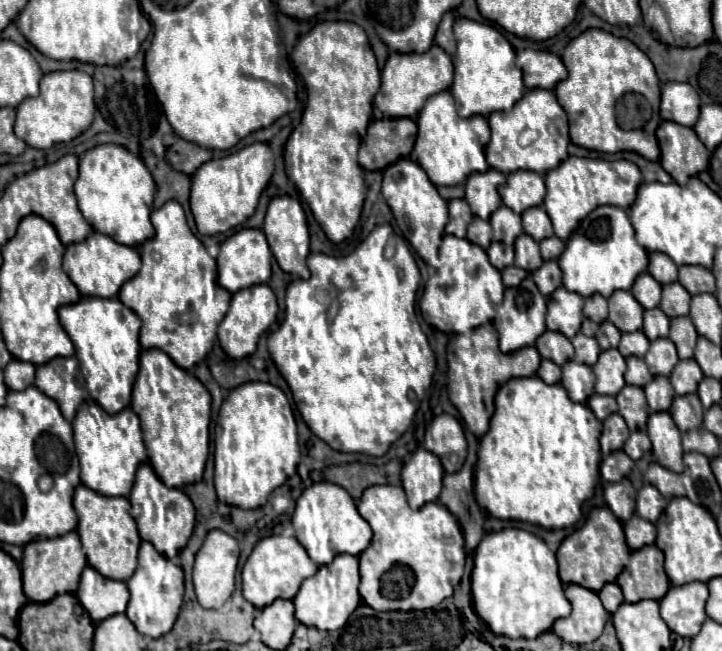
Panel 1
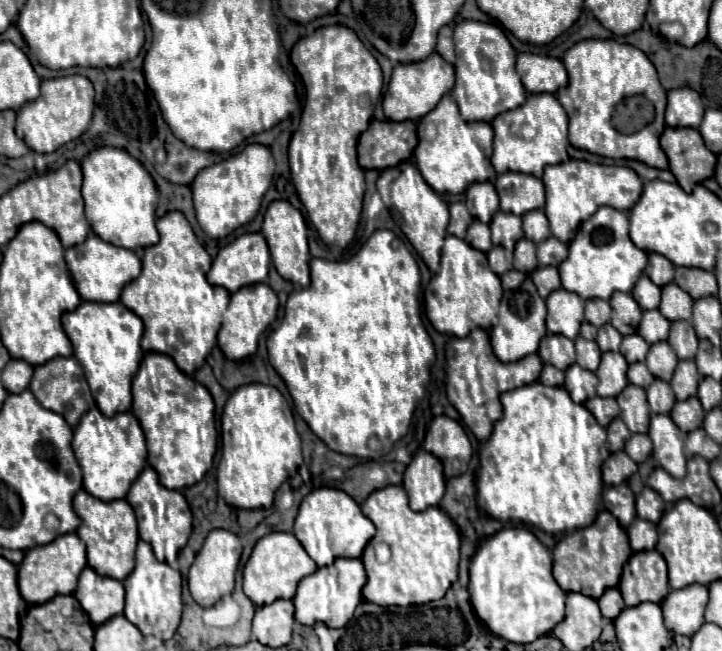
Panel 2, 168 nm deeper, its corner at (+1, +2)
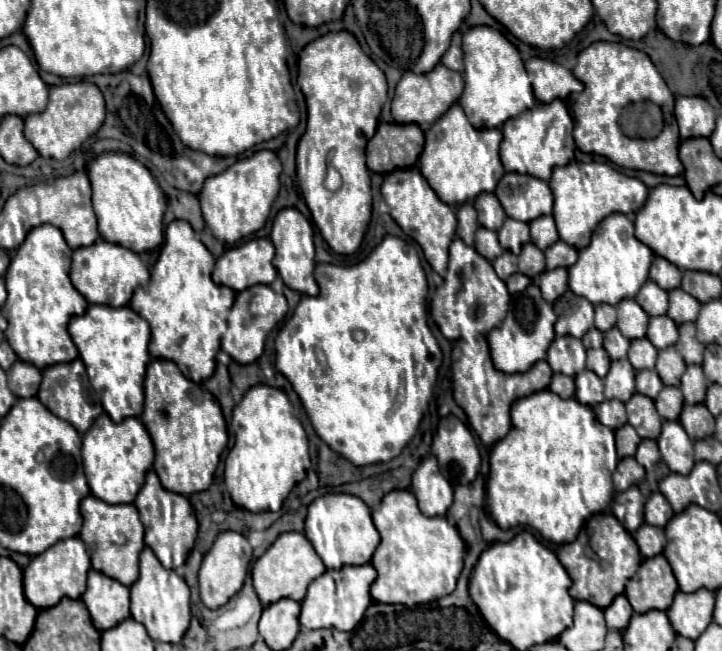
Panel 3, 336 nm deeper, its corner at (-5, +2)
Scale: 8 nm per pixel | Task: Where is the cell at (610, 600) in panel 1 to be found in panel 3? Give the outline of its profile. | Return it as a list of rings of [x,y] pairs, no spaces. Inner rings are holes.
[[[620,595],[620,597],[616,597],[616,601],[612,601],[612,605],[608,605],[608,609],[604,609],[604,613],[606,613],[608,627],[624,631],[628,627],[628,621],[630,621],[634,609],[632,609],[632,605],[628,605],[628,599],[624,595]]]

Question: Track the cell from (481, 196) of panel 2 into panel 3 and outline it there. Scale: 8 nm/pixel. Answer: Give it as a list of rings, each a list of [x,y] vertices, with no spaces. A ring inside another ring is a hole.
[[[480,193],[480,197],[474,199],[476,211],[478,211],[478,221],[482,227],[498,231],[500,225],[506,219],[506,213],[500,205],[500,201],[496,201],[494,193]]]

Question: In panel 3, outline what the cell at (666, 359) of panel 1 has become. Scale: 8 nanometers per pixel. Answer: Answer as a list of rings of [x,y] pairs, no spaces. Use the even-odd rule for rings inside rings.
[[[666,347],[662,351],[658,351],[658,359],[656,359],[656,373],[660,375],[664,385],[680,385],[680,377],[686,369],[684,359],[680,357],[680,353],[674,347]]]

